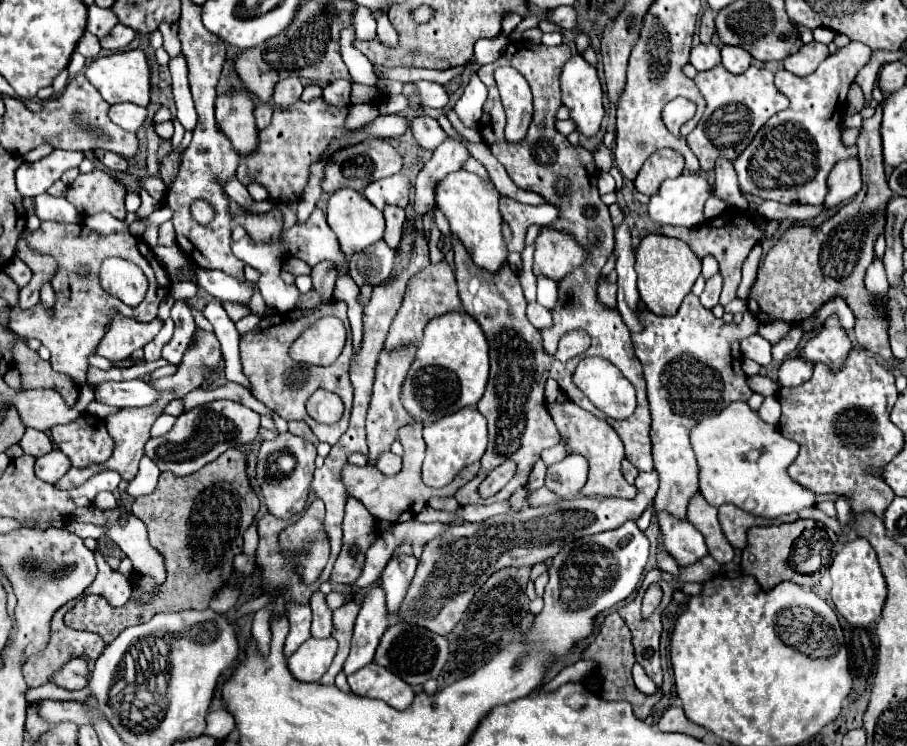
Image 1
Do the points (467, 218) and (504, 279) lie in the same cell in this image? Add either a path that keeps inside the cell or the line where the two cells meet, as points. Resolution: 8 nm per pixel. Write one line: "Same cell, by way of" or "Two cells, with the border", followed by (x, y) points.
Two cells, with the border (451, 236), (456, 236), (464, 245), (469, 256), (472, 256), (473, 262), (485, 270), (491, 272), (499, 271), (500, 267), (507, 262)

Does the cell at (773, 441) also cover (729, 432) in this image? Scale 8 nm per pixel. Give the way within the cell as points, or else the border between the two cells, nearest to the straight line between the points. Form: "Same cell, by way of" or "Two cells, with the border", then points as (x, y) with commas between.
Same cell, by way of (751, 438)

